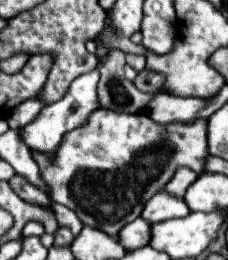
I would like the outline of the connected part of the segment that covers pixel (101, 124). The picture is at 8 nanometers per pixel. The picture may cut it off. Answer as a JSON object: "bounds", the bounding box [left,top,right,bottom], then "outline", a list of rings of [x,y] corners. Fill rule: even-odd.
{"bounds":[34,109,210,237],"outline":[[[98,109],[88,119],[88,125],[68,133],[64,145],[60,145],[60,151],[56,153],[56,165],[44,165],[36,153],[34,159],[52,191],[54,203],[72,209],[84,225],[100,229],[110,237],[118,237],[118,231],[140,217],[146,201],[172,179],[180,165],[194,169],[198,175],[204,173],[204,161],[210,155],[206,125],[206,121],[194,121],[192,125],[156,125],[154,121],[148,121],[146,113],[112,113],[112,109]]]}

